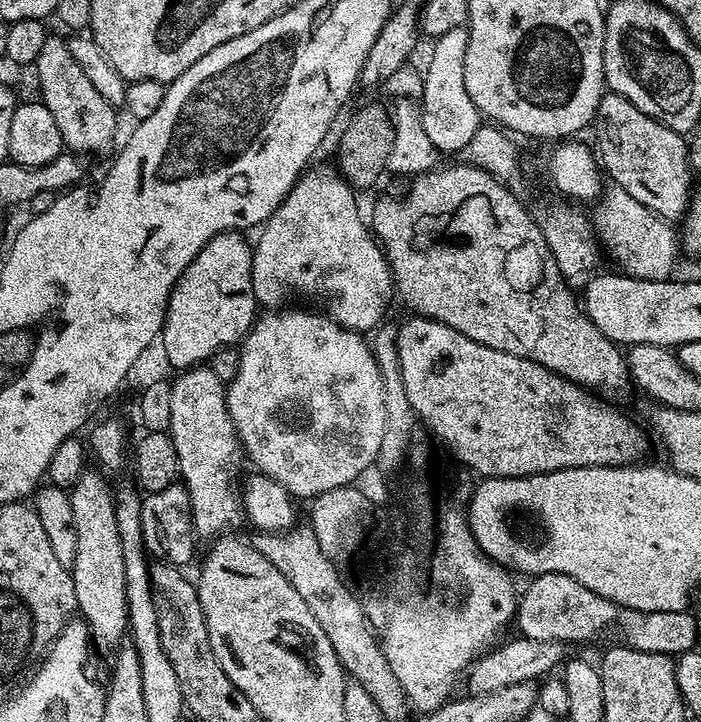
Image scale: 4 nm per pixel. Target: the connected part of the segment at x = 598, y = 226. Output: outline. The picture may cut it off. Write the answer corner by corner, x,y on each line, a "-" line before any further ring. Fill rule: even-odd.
609,187
599,197
595,205
596,213
590,219
595,229
595,238
602,245
603,251
616,259
621,273
639,280
673,279
676,259
682,253
682,244
671,223
651,212
646,206
632,198
620,187
-
608,192
608,193
607,193
-
600,204
600,205
599,205

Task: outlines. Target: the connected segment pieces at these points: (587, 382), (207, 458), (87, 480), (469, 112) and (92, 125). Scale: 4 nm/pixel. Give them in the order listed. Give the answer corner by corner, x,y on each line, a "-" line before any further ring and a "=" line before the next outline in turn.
463,163
456,164
453,168
440,166
433,171
417,175
411,181
413,184
409,186
408,193
401,200
380,200
372,208
370,228
380,247
384,249
385,256
388,257
392,282
399,299
401,296
413,308
411,311
415,315
442,322
450,326
450,330
458,330
458,334
466,334
466,338
474,342
482,342
482,346
490,346
490,350
502,350
506,354
514,354
518,358
526,358
530,362
541,364
543,368
549,368
551,372
556,372
559,376
565,376
571,384
579,384
585,390
595,390
597,393
616,392
619,388
629,387
630,377
625,353
613,340
606,338
606,334
602,334
598,326
594,326
594,322
584,311
577,293
575,296
571,292
569,282
559,272
558,263
554,260
546,239
543,238
542,230
536,224
535,215
524,209
523,202
519,200
521,197
517,193
509,189
507,185
501,184
492,174
477,167
474,163
=
211,366
185,368
177,376
180,377
171,381
170,424
167,433
172,437
174,450
178,450
179,479
192,499
192,526
196,530
197,537
216,538
235,529
232,527
240,518
242,520
242,488
238,483
238,476
236,480
234,470
240,463
245,463
246,457
224,401
225,381
220,380
218,374
214,374
=
85,470
70,489
70,506
74,510
74,531
78,546
70,569
74,582
74,598
79,615
97,645
115,649
128,632
126,610
126,580
122,566
122,546
118,538
117,519
114,518
113,489
108,489
99,471
=
467,25
448,30
438,36
433,44
428,66
422,72
424,82
420,107
424,133
439,153
461,153
482,125
480,111
471,102
465,86
466,48
469,46
=
56,34
49,35
38,53
34,71
36,80
40,83
39,99
46,110
50,110
54,122
58,122
65,149
72,154
106,151
116,136
117,109
94,90
93,83
86,78
85,71
67,49
66,39
58,38

